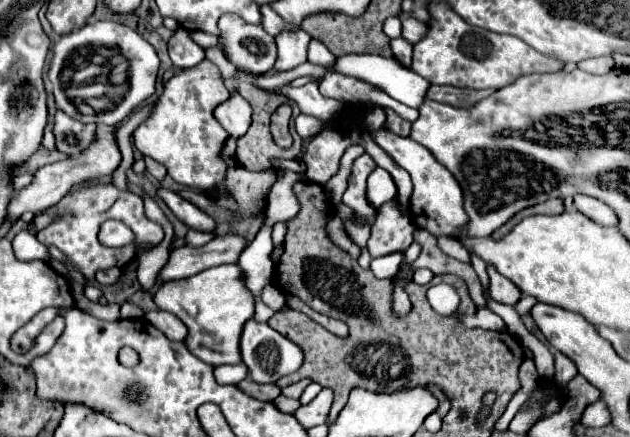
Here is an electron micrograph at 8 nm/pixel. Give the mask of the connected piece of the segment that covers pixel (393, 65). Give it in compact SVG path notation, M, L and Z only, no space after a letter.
M345 55L345 57L339 57L337 59L337 65L335 69L339 73L345 73L345 75L355 75L357 79L363 79L367 83L373 83L375 87L383 89L385 93L389 93L393 99L409 105L409 107L415 107L419 109L425 101L425 93L429 89L429 81L425 81L423 77L415 75L413 71L409 71L407 67L403 67L397 59L393 57L381 57L381 55Z

